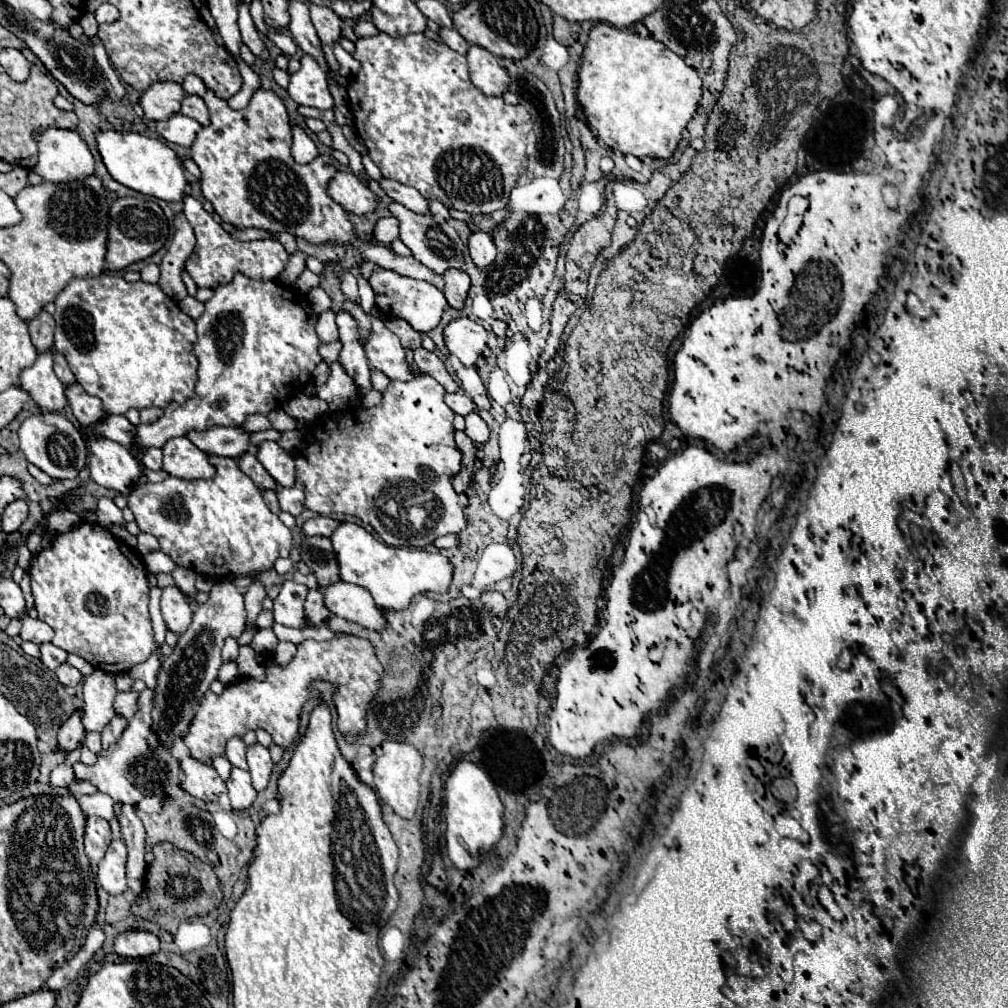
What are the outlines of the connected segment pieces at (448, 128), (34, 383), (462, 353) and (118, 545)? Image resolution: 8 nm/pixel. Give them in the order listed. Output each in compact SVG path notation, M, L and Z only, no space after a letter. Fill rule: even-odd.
M379 33L379 35L373 35L373 37L359 39L359 41L355 41L353 57L361 63L361 69L357 71L357 75L347 85L347 105L349 105L351 113L353 113L355 133L363 139L373 163L381 169L383 177L389 177L389 179L395 179L395 181L399 181L403 185L415 187L421 193L421 197L425 197L425 199L437 199L445 207L455 207L455 209L467 211L471 215L473 213L491 213L491 211L507 207L509 193L515 187L515 183L517 183L517 179L519 179L519 175L523 171L525 159L527 159L527 153L525 153L527 133L533 127L531 115L523 105L507 105L501 97L485 95L481 89L477 89L469 81L465 57L455 53L453 49L449 49L445 43L427 39L423 33L411 33L411 35L405 35L405 37L397 37L397 39L393 39L393 37L385 35L385 33Z
M41 353L33 367L21 373L21 389L29 393L41 413L63 411L67 405L65 385L53 371L53 353Z
M467 317L453 319L443 329L443 341L451 355L459 357L465 367L475 367L475 361L481 357L487 347L487 331Z
M81 523L73 531L55 535L49 549L43 549L33 563L31 591L35 597L35 609L39 619L45 621L53 631L53 645L67 653L75 653L91 663L95 669L107 673L125 673L135 663L143 663L155 651L153 627L149 619L149 585L147 571L141 557L121 541L117 541L109 529L97 523Z

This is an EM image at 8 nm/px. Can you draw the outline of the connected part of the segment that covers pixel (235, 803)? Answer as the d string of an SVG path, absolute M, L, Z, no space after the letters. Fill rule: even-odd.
M239 767L231 769L231 777L227 779L227 789L229 789L229 799L231 799L231 807L235 811L243 811L249 809L251 803L257 797L257 791L251 785L251 777L249 771L243 771Z

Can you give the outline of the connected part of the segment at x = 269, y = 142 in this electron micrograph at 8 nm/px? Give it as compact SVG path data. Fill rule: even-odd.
M207 89L203 97L209 109L209 125L201 127L193 145L191 159L201 169L201 193L213 205L223 223L237 229L265 229L273 233L291 233L313 245L351 245L365 261L413 279L425 279L443 289L443 277L425 269L413 257L399 257L383 245L359 239L347 213L327 195L325 187L335 175L333 157L317 155L311 163L299 165L291 155L291 125L283 101L269 89L257 89L245 109L231 109L229 103Z

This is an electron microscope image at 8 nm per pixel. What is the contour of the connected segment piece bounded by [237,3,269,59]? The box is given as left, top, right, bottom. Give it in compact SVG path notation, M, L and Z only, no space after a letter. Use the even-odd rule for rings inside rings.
M241 3L239 6L237 27L239 27L239 31L241 31L243 43L253 51L253 55L263 57L263 59L269 59L269 55L267 55L267 51L265 51L265 47L263 47L263 43L261 43L261 39L259 39L259 33L257 33L257 29L255 29L255 23L253 23L253 19L251 19L247 4Z

